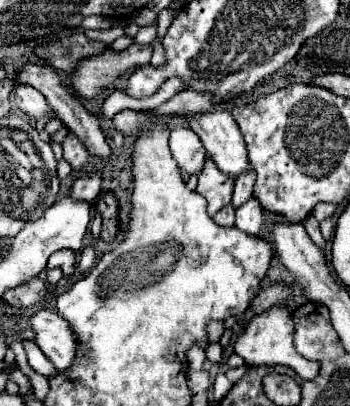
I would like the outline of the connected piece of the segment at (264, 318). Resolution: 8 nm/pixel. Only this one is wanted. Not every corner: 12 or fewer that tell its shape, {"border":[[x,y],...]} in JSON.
{"border":[[277,304],[253,316],[235,342],[249,364],[283,364],[312,380],[319,363],[295,352],[291,310]]}

